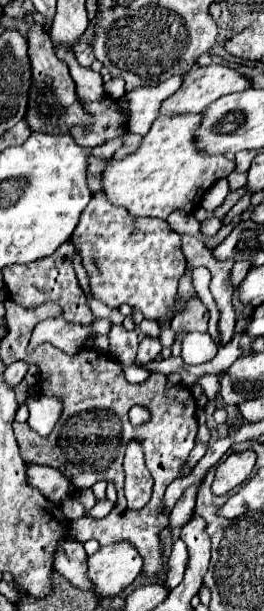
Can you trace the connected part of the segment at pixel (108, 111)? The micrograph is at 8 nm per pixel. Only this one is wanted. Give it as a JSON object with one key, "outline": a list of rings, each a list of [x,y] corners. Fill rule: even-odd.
{"outline":[[[103,98],[97,102],[83,102],[83,106],[95,116],[93,126],[75,126],[71,130],[71,136],[81,146],[97,146],[101,142],[107,142],[115,136],[125,134],[125,122],[127,118],[121,114],[117,102],[113,98]]]}

